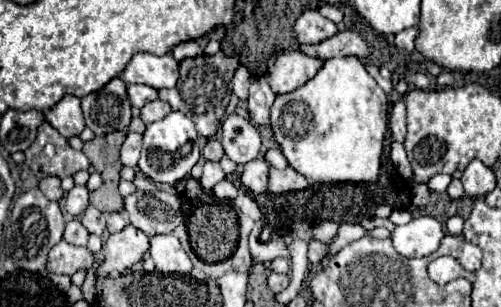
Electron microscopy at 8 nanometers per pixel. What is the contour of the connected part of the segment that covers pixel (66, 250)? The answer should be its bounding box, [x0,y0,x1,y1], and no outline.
[48,241,94,277]

